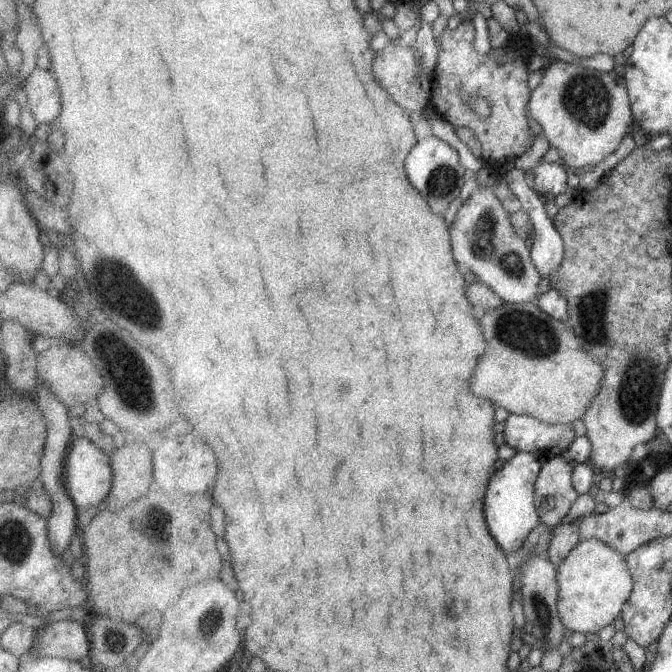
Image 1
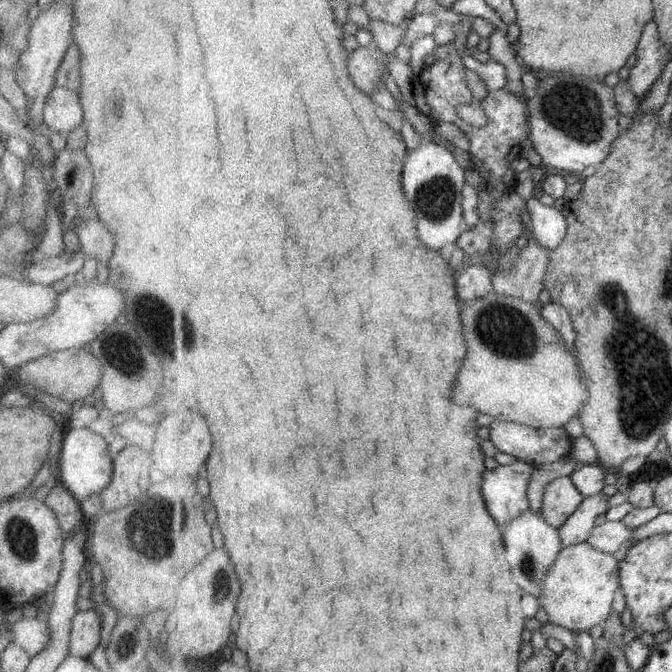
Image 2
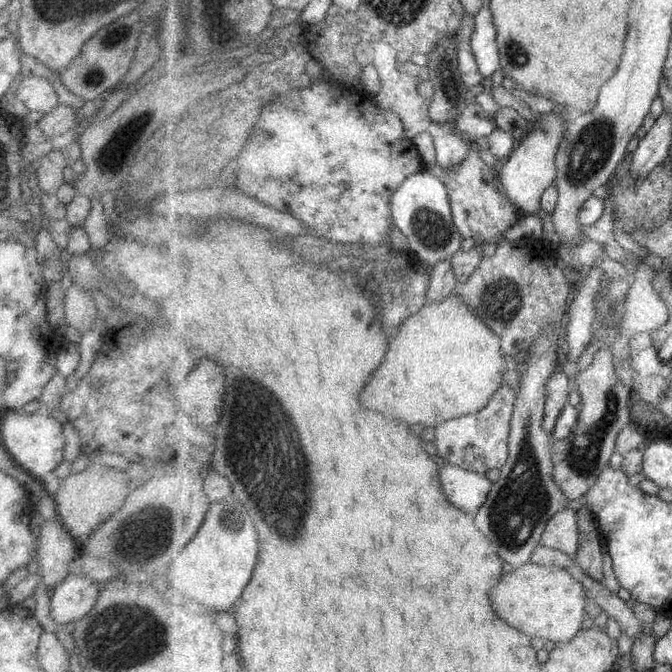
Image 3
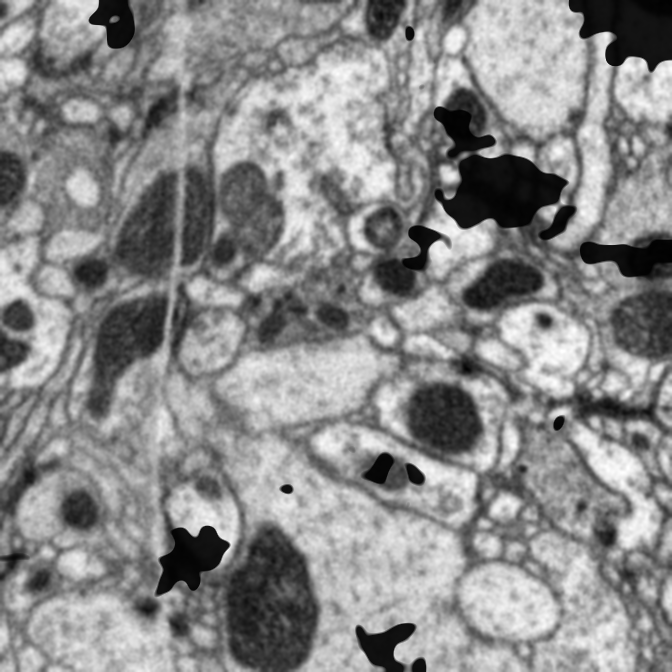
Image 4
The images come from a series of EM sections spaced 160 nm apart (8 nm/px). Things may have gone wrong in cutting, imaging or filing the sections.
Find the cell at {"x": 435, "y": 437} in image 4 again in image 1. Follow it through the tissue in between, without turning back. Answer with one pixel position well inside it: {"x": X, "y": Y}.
{"x": 525, "y": 434}

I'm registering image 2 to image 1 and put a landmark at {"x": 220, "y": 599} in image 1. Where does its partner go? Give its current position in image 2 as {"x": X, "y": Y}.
{"x": 217, "y": 594}

